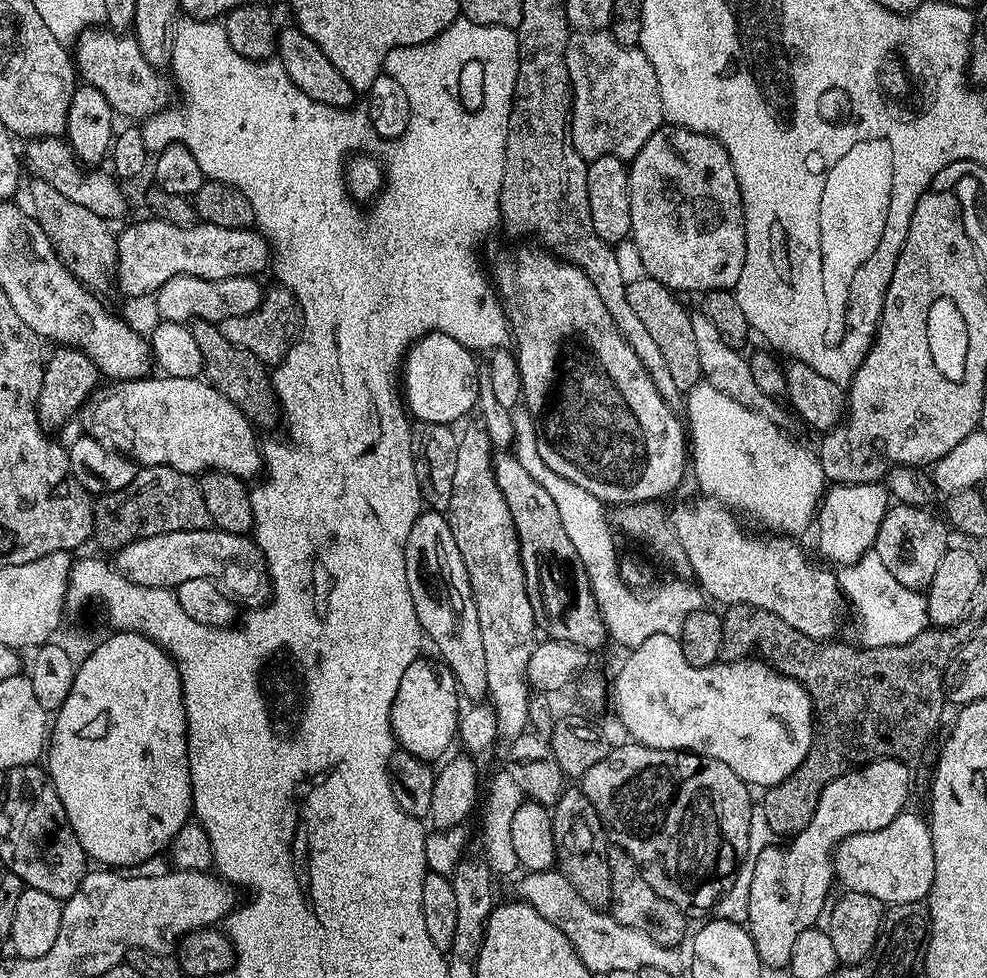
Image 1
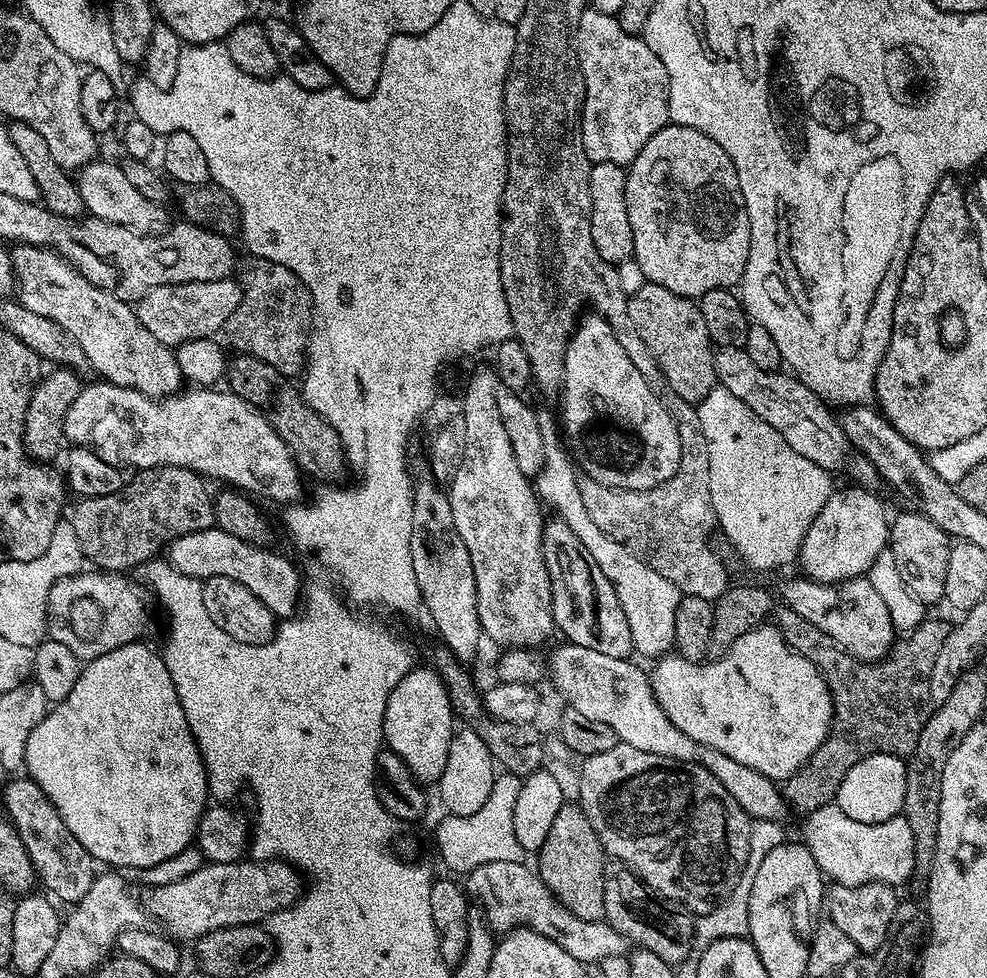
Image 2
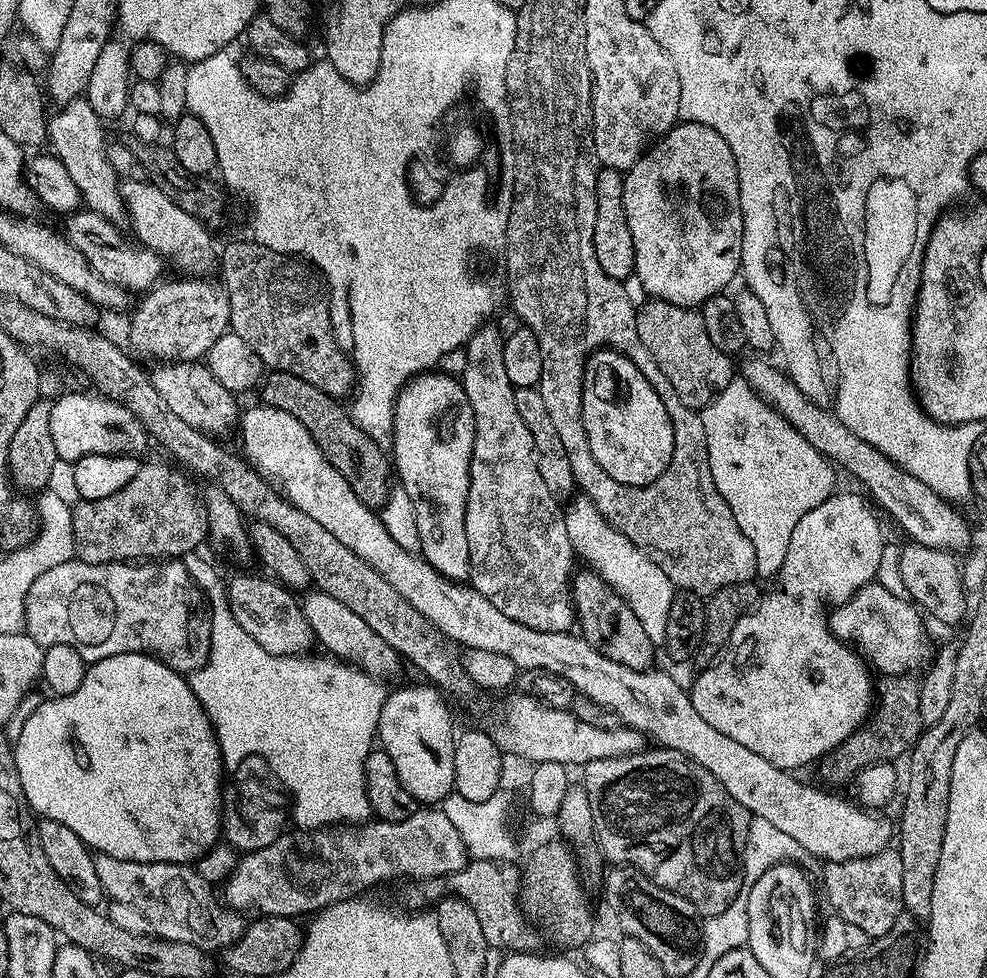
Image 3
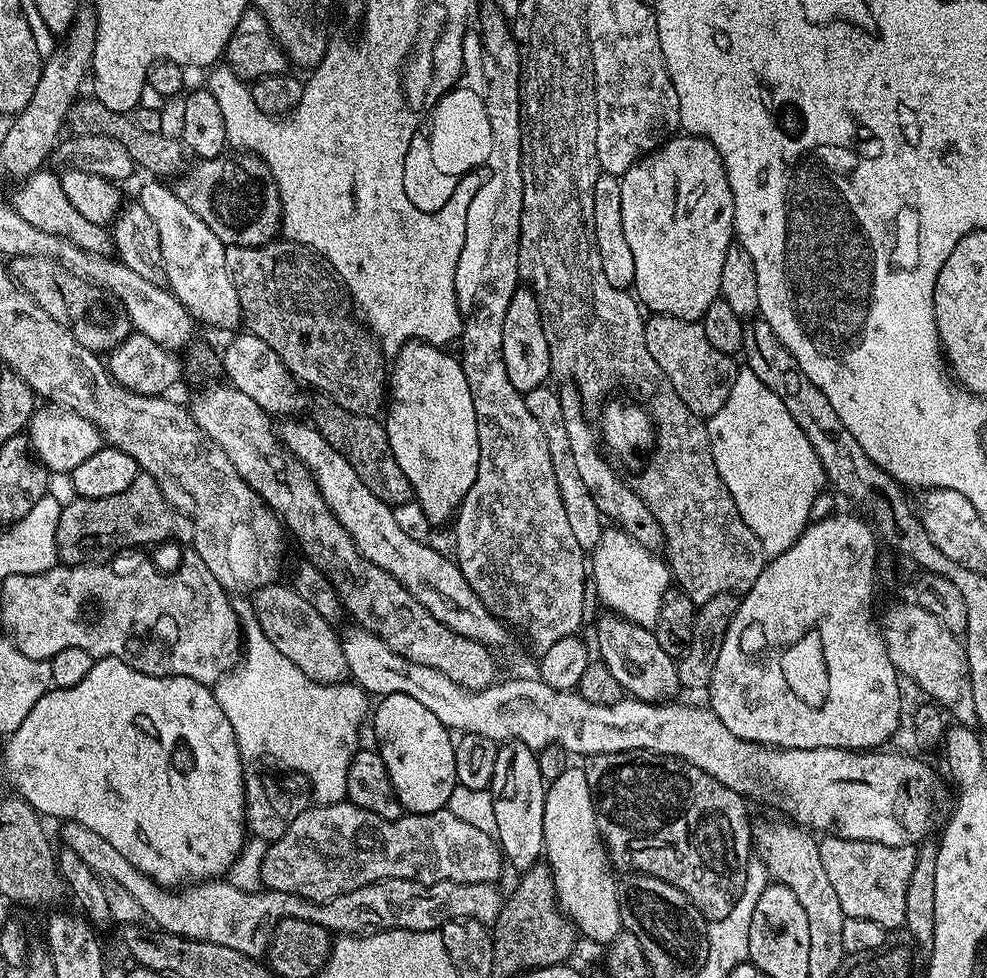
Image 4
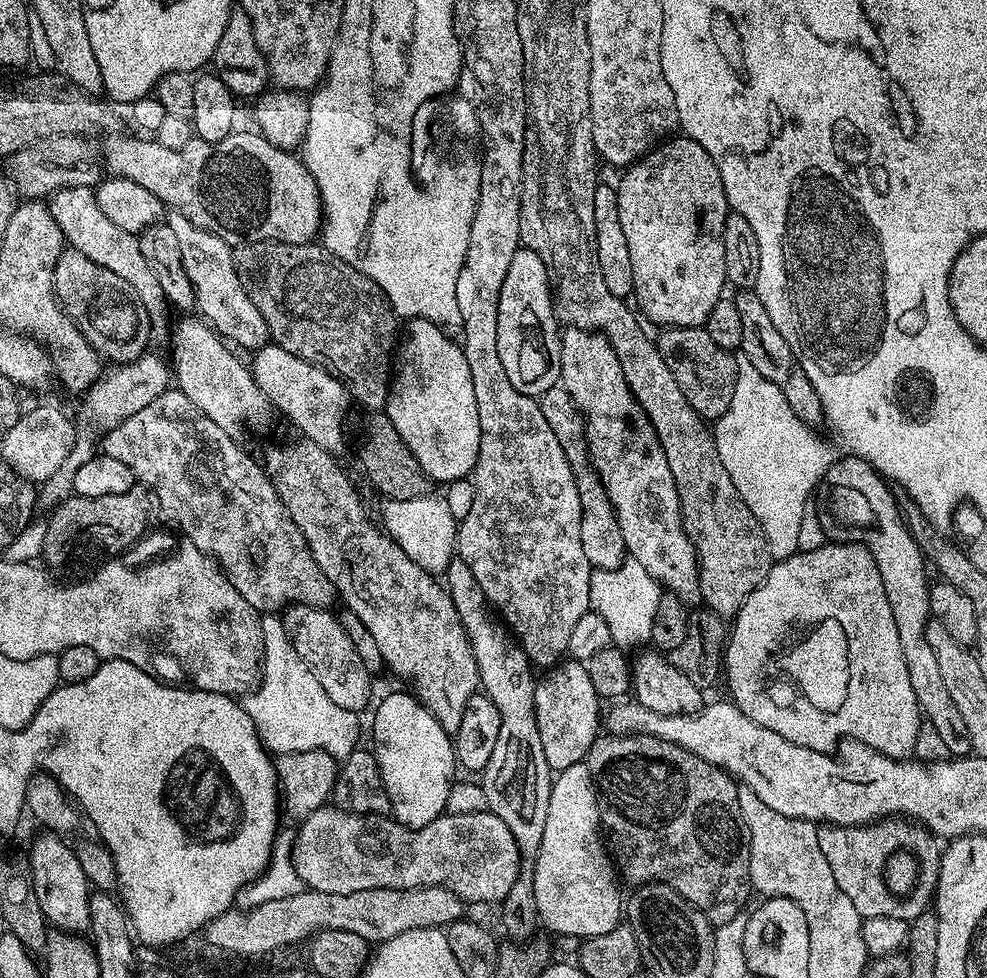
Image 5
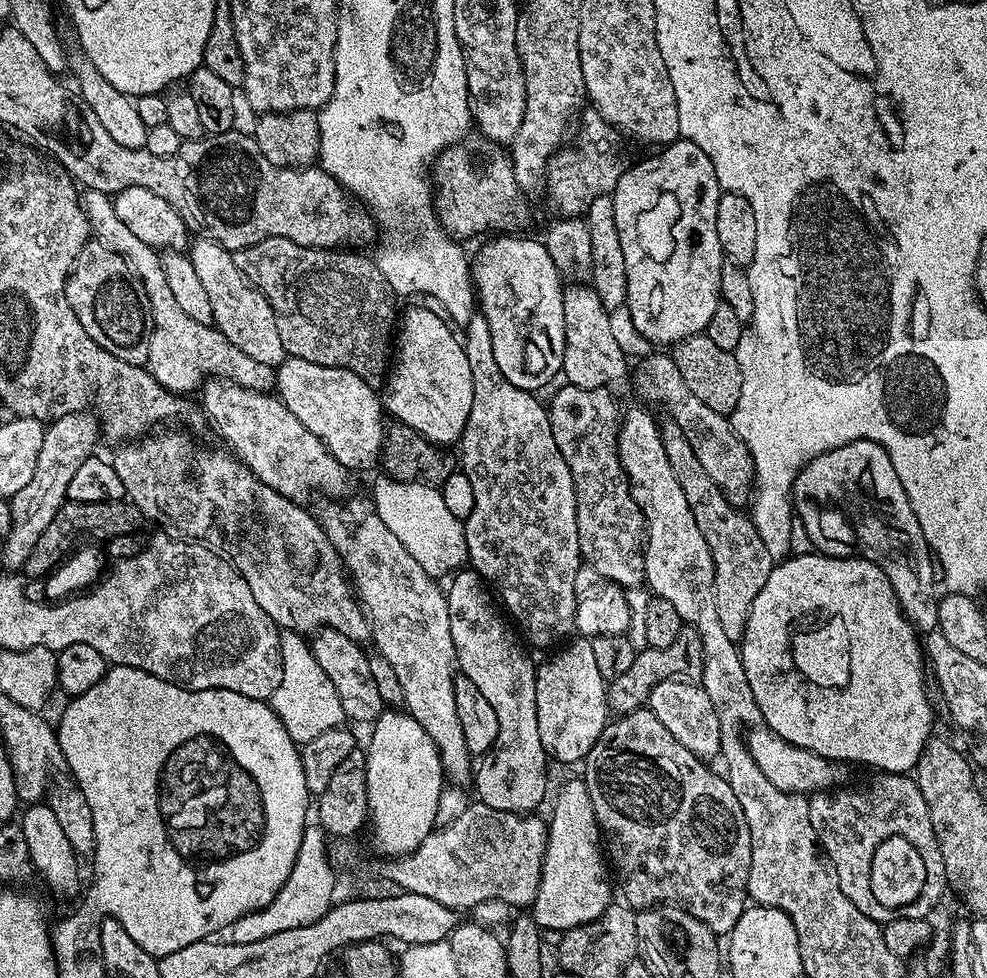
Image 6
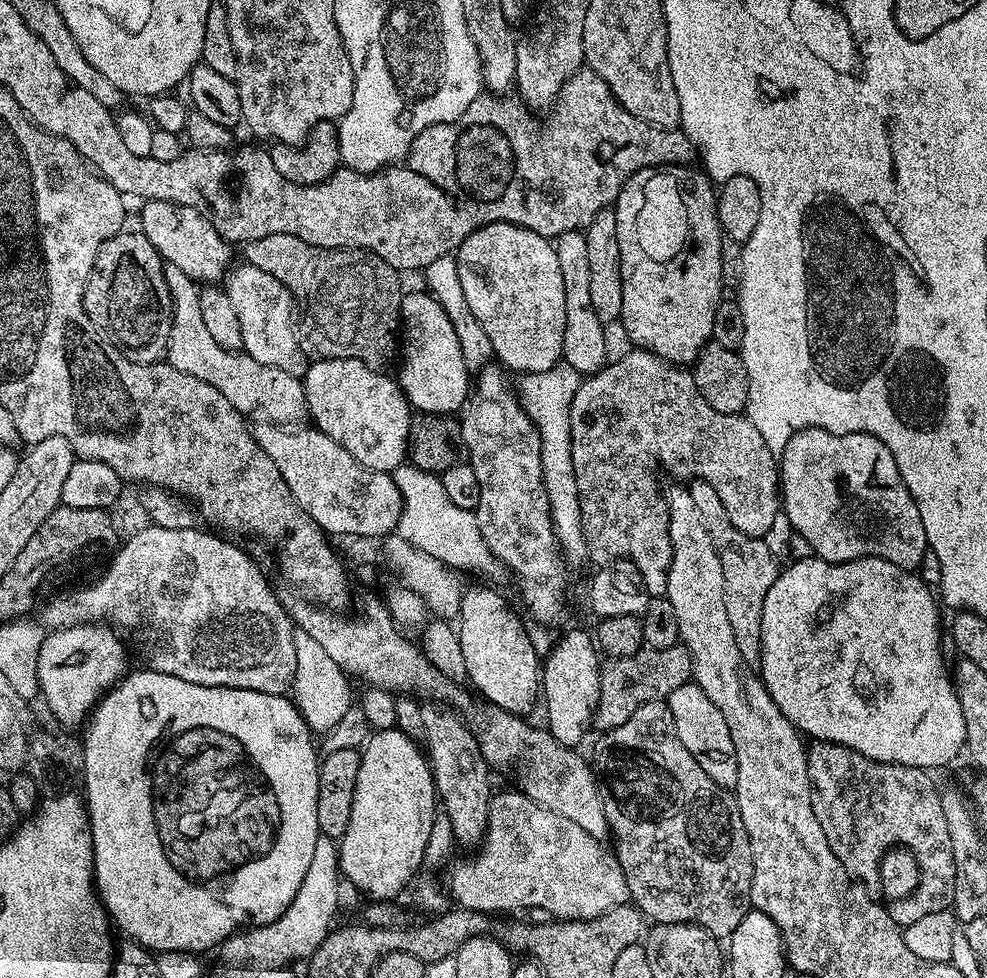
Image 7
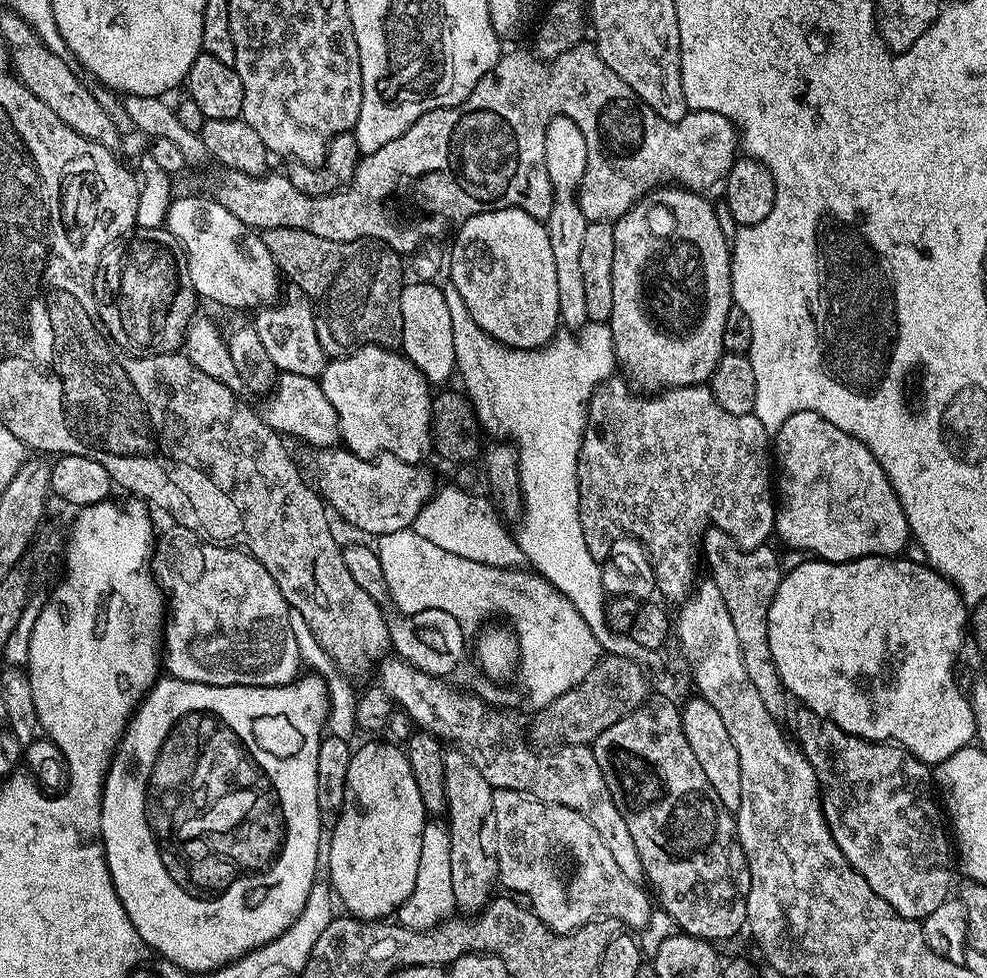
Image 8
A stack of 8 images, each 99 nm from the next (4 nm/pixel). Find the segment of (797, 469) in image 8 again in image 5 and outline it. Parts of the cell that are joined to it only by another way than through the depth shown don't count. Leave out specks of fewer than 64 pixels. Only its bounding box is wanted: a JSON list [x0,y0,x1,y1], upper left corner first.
[818,455,971,758]

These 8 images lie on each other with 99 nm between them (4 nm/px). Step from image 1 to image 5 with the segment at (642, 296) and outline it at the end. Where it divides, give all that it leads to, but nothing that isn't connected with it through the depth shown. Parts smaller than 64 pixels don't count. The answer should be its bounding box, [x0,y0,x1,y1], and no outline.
[658,326,736,422]

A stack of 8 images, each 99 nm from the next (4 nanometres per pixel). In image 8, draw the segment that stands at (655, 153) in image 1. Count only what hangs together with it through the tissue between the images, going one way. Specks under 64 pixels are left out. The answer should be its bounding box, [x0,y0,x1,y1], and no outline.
[608,186,734,390]

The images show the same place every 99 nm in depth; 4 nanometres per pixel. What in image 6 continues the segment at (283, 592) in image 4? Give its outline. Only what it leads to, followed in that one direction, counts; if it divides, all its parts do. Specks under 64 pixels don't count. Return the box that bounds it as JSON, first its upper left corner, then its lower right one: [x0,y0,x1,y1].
[311,628,386,726]

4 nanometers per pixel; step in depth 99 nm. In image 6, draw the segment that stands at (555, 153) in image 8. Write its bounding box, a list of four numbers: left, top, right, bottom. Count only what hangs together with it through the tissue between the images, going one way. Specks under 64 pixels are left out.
[562,283,629,389]

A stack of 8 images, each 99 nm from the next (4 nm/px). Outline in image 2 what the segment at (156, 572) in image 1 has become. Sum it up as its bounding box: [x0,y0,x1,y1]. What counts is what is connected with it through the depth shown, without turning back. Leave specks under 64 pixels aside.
[166,526,302,618]

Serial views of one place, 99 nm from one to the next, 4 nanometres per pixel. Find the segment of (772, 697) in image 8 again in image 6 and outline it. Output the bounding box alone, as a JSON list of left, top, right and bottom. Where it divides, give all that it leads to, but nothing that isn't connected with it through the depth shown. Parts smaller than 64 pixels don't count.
[660,418,774,642]

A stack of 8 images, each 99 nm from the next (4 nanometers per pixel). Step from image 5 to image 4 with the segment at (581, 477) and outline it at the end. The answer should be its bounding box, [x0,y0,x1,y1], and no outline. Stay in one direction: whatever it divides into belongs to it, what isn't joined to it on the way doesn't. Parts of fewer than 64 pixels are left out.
[524,386,606,550]

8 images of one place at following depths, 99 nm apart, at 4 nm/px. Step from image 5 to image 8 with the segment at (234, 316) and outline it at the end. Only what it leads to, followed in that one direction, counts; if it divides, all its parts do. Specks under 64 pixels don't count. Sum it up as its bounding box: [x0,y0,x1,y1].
[254,294,326,378]

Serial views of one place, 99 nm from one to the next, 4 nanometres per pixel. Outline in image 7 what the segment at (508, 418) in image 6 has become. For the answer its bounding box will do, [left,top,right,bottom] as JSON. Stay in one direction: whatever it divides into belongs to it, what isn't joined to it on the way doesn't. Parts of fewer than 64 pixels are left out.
[458,366,565,626]

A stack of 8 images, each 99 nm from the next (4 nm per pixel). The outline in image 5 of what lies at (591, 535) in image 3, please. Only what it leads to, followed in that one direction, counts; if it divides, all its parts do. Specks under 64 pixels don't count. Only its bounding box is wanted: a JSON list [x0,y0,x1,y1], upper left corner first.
[590,558,661,650]

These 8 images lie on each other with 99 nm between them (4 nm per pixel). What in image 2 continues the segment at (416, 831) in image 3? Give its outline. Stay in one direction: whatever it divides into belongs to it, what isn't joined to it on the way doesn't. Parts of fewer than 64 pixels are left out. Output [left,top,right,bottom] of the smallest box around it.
[149,858,302,941]

